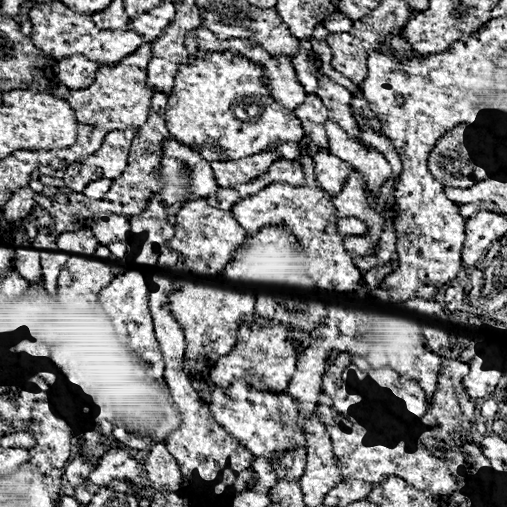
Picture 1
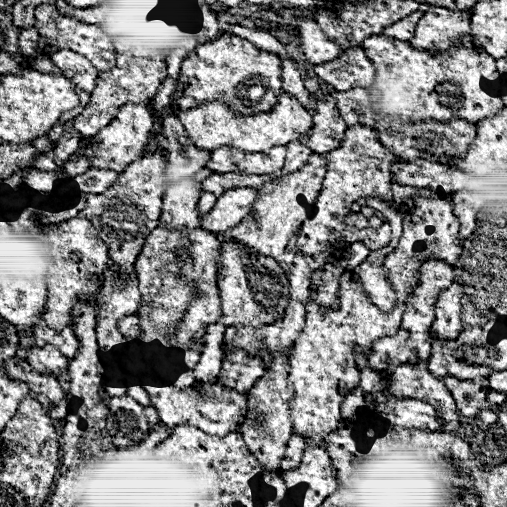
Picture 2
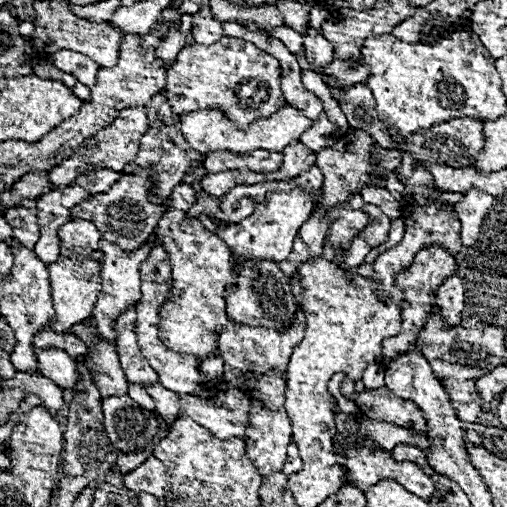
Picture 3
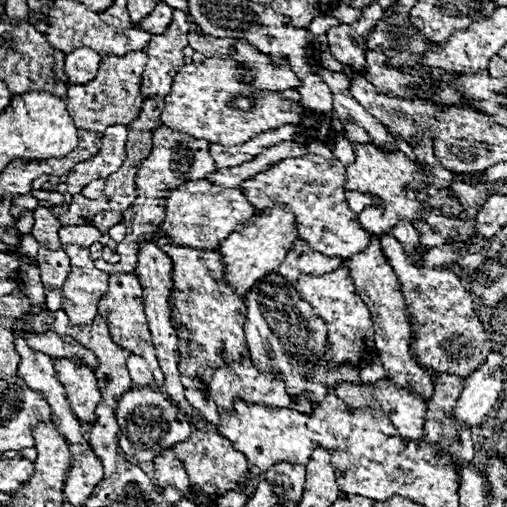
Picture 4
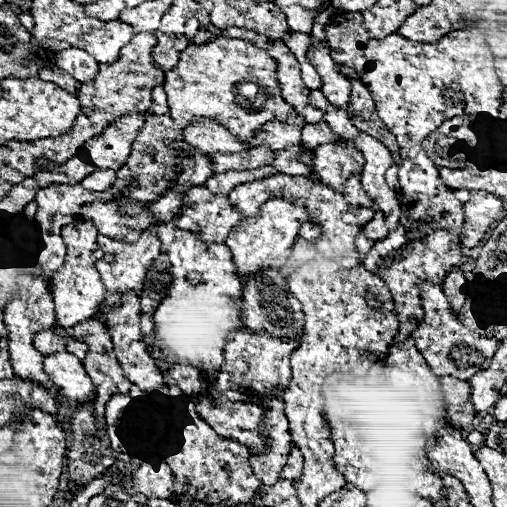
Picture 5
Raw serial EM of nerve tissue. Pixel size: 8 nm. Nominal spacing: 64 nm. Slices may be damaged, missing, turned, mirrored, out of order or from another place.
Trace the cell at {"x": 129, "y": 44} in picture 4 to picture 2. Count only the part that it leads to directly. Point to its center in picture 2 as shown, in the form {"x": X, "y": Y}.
{"x": 57, "y": 33}

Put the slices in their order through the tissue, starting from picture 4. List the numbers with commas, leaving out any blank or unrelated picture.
4, 1, 5, 3, 2

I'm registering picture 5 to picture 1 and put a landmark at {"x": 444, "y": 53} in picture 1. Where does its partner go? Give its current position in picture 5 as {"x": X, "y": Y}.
{"x": 446, "y": 43}

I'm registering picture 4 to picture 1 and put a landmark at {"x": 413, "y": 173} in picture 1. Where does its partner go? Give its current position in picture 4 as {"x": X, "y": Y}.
{"x": 421, "y": 157}

